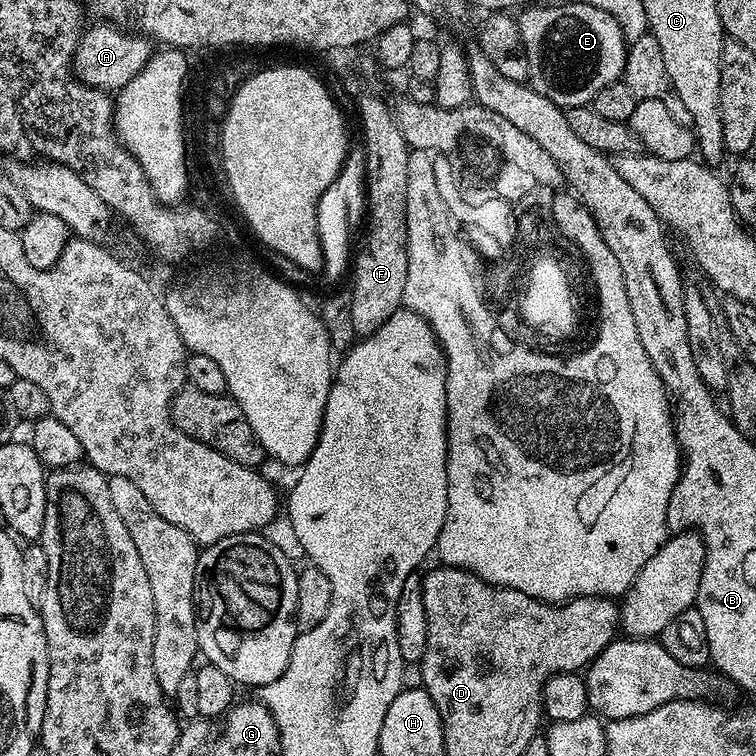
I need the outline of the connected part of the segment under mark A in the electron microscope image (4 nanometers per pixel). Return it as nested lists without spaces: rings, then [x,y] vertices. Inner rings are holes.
[[[96,22],[96,25],[85,27],[76,52],[72,55],[72,70],[75,79],[81,84],[92,88],[101,88],[103,92],[111,93],[118,90],[146,66],[154,51],[153,41],[146,36],[133,34],[117,25],[107,22]]]

